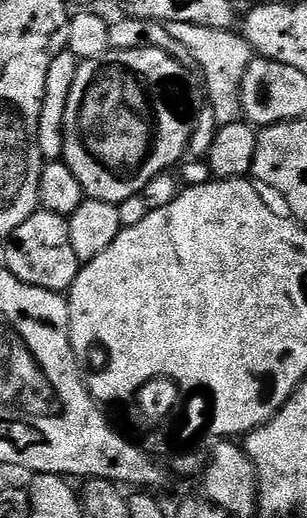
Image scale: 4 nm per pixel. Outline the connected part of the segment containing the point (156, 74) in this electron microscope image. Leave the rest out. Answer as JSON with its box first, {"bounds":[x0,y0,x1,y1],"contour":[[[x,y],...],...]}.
{"bounds":[62,47,198,203],"contour":[[[143,47],[142,49],[130,49],[129,51],[108,50],[102,57],[83,60],[74,77],[74,89],[70,89],[70,101],[66,101],[66,117],[64,118],[64,154],[62,162],[78,177],[78,185],[82,185],[85,196],[89,199],[106,201],[107,203],[121,203],[126,201],[126,197],[134,197],[141,194],[146,189],[150,181],[160,174],[172,169],[172,166],[179,164],[185,158],[194,116],[198,111],[198,102],[192,96],[193,76],[174,57],[162,53],[153,47]]]}

